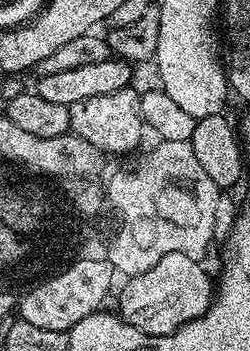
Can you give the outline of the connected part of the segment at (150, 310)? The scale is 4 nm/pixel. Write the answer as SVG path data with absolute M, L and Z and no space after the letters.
M167 253L167 257L159 257L151 269L126 282L129 284L121 291L120 318L148 335L169 335L183 324L199 318L213 303L215 294L214 280L209 280L201 265L183 253Z

